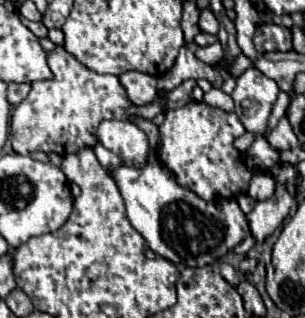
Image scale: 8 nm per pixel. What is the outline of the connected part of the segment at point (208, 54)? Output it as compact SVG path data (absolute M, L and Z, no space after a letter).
M214 42L204 48L196 48L196 58L202 60L204 64L216 64L218 60L222 60L222 56L224 56L224 50L222 50L220 42Z

